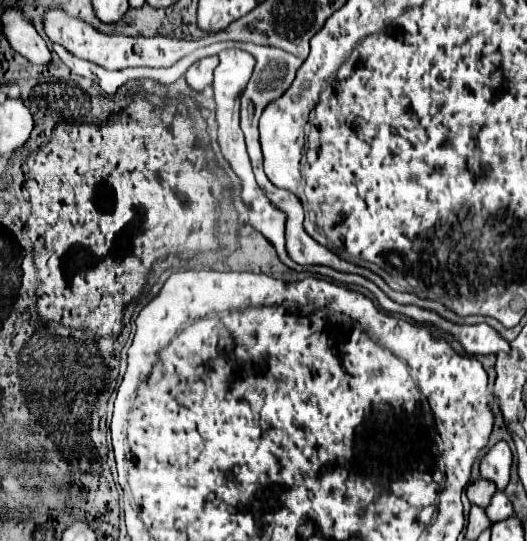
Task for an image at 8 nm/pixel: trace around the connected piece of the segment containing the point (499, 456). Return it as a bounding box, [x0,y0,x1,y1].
[481,440,511,490]

